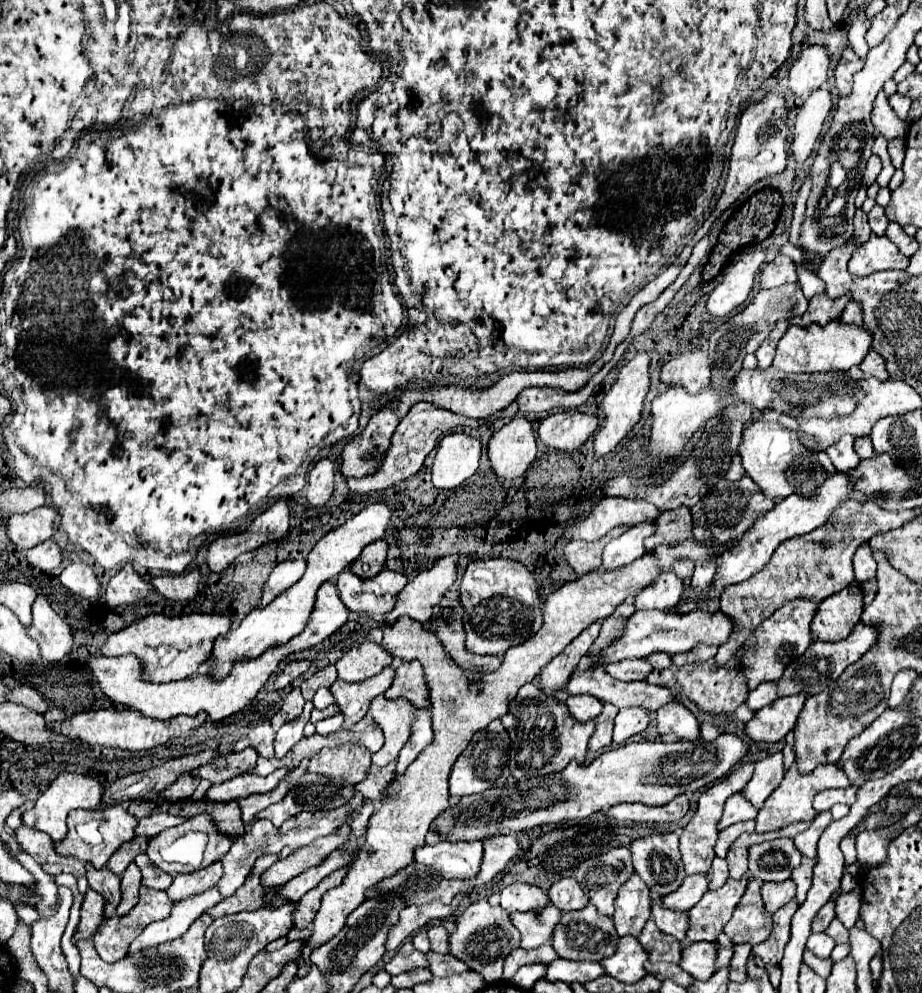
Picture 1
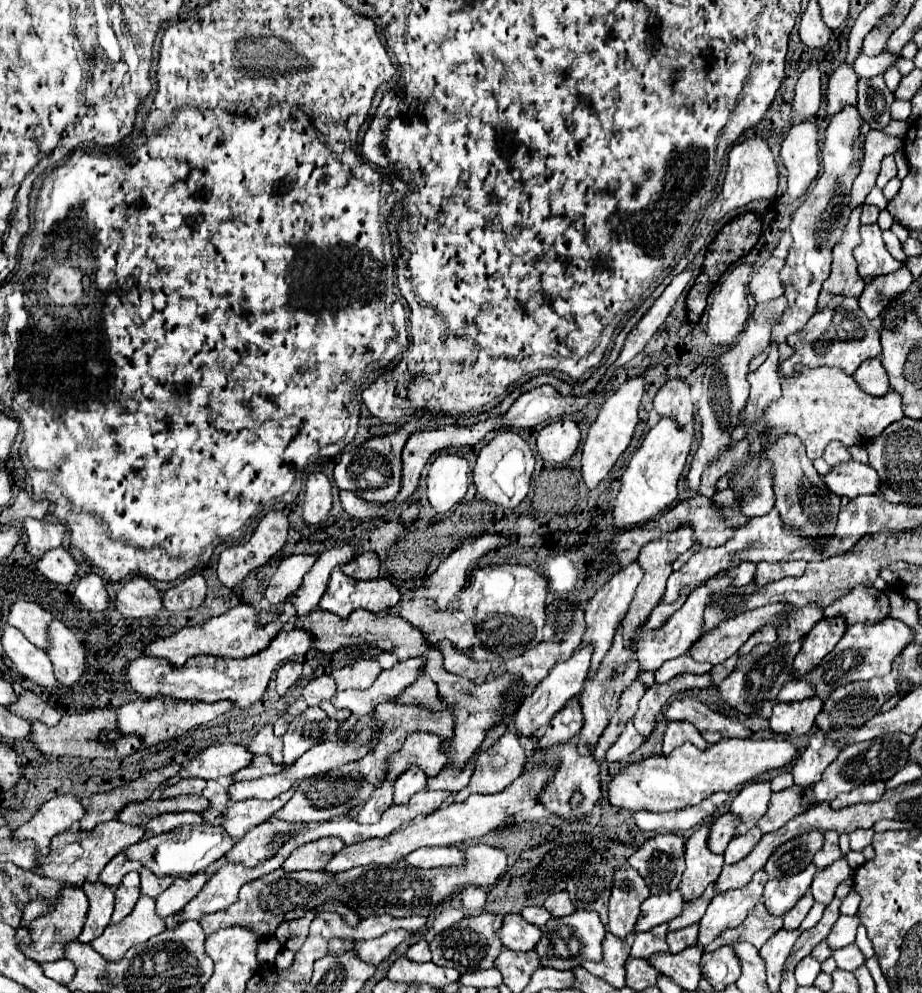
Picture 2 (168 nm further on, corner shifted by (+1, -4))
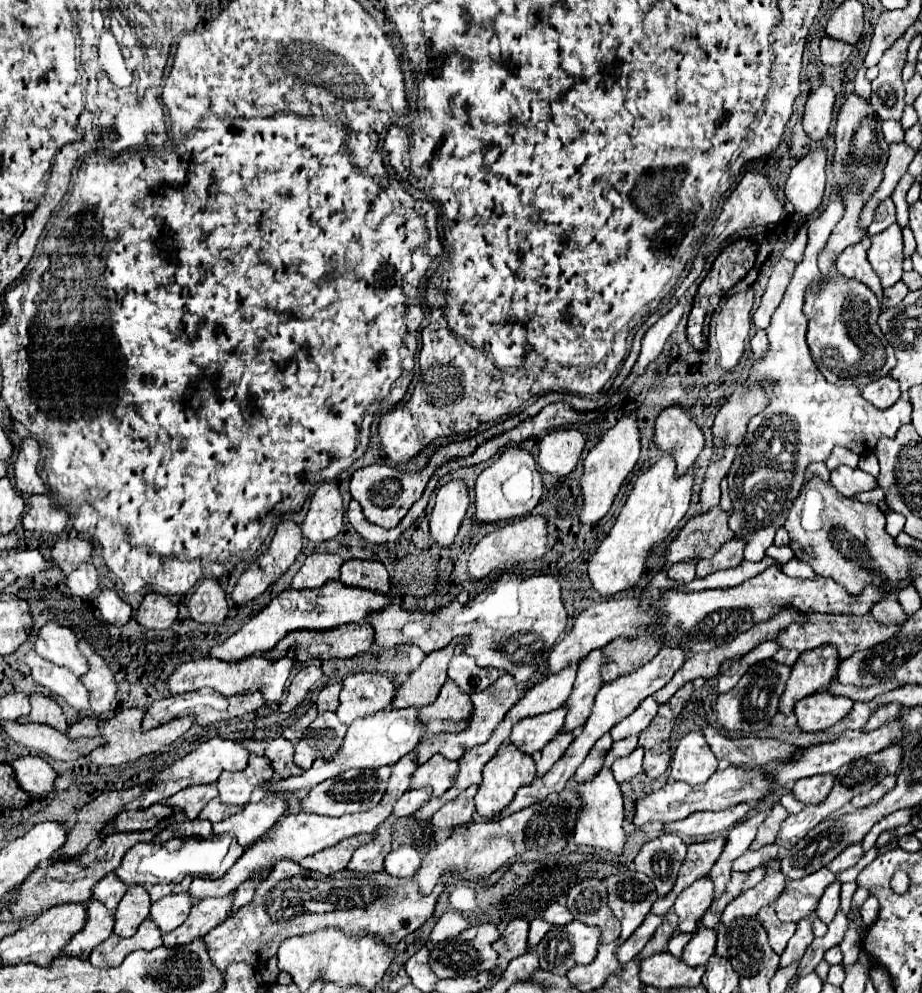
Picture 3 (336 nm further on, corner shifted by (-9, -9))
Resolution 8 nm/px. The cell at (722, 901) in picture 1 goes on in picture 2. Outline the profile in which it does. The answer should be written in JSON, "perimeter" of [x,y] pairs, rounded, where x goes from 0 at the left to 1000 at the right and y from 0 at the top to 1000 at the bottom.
{"perimeter":[[[823,876],[810,892],[778,900],[758,928],[758,945],[756,945],[758,951],[767,953],[786,935],[804,931],[812,920],[812,916],[819,912],[819,908],[825,904],[832,886],[834,882],[828,876]]]}

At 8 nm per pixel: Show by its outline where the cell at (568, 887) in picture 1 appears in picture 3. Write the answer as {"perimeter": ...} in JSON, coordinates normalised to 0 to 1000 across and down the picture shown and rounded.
{"perimeter":[[[602,909],[602,911],[593,913],[589,925],[591,925],[593,930],[598,930],[598,932],[615,932],[617,927],[621,927],[621,921],[615,917],[613,911]]]}

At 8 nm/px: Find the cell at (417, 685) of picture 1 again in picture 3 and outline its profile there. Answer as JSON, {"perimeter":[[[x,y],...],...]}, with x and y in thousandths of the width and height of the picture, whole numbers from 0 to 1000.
{"perimeter":[[[489,684],[480,690],[472,708],[457,714],[457,724],[465,738],[498,738],[507,734],[513,708],[507,698],[500,698]]]}

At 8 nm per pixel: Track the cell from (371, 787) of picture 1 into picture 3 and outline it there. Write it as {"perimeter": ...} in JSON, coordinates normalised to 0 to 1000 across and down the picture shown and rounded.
{"perimeter":[[[420,825],[415,829],[415,833],[411,833],[411,837],[409,837],[409,845],[389,853],[383,859],[376,875],[389,877],[389,879],[415,877],[415,865],[418,865],[420,857],[424,857],[424,835],[426,835],[426,829]]]}

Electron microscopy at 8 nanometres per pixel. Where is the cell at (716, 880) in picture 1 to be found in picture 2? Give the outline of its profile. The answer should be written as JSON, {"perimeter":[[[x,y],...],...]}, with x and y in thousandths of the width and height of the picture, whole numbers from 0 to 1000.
{"perimeter":[[[769,890],[758,904],[749,906],[743,912],[739,922],[734,922],[734,924],[730,924],[730,928],[726,928],[726,937],[736,937],[736,935],[743,935],[747,931],[756,931],[760,926],[760,922],[765,920],[767,910],[773,906],[773,902],[775,902],[775,890]]]}

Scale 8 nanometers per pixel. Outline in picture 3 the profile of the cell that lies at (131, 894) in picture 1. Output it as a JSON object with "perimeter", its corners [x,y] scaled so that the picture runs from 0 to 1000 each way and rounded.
{"perimeter":[[[142,891],[123,919],[125,921],[123,940],[129,944],[142,944],[149,938],[149,934],[162,923],[162,911],[164,905],[157,893]]]}

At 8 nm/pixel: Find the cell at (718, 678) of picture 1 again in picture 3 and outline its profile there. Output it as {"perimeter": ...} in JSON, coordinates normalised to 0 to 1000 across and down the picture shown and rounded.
{"perimeter":[[[749,688],[739,692],[726,708],[715,712],[715,718],[710,720],[706,730],[702,734],[697,734],[693,740],[693,750],[700,754],[697,776],[706,784],[717,782],[728,768],[728,754],[726,754],[728,734],[730,734],[732,724],[736,722],[739,714],[741,714],[743,706],[749,702],[749,698],[752,698]]]}

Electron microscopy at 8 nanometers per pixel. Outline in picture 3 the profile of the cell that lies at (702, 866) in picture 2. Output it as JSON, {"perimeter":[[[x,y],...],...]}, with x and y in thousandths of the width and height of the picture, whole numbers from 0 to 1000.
{"perimeter":[[[756,885],[732,907],[730,915],[736,923],[734,940],[749,940],[758,934],[758,925],[765,921],[773,907],[773,889],[769,885]]]}

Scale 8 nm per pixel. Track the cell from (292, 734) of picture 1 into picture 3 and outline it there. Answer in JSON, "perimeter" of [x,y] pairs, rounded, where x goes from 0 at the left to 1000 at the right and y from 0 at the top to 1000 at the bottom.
{"perimeter":[[[363,718],[344,722],[320,750],[320,768],[333,776],[342,764],[361,764],[372,750],[374,736],[376,732],[368,728]]]}

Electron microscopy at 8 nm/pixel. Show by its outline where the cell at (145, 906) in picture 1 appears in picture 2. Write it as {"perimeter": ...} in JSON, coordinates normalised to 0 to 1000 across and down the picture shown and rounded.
{"perimeter":[[[153,902],[144,918],[131,931],[120,928],[99,953],[118,969],[129,969],[140,955],[175,941],[177,935],[179,926],[168,918],[168,906]]]}

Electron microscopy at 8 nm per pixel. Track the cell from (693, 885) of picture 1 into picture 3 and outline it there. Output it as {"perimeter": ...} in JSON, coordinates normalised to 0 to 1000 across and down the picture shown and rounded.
{"perimeter":[[[706,919],[700,923],[700,927],[695,930],[695,934],[693,934],[680,948],[676,948],[676,950],[669,954],[667,962],[669,962],[671,970],[680,970],[680,968],[684,968],[687,964],[693,962],[693,958],[697,956],[697,952],[706,946],[706,942],[710,940],[710,936],[715,934],[717,925],[719,925],[719,923],[706,921]]]}

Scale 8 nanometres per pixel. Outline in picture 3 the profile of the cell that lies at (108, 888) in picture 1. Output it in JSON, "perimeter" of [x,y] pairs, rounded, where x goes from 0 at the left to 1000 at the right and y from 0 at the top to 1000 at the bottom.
{"perimeter":[[[99,907],[94,911],[94,930],[79,942],[73,954],[68,954],[68,962],[94,966],[97,960],[123,940],[123,930],[123,919],[107,907]]]}

